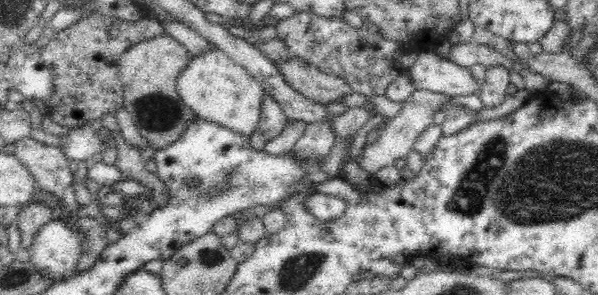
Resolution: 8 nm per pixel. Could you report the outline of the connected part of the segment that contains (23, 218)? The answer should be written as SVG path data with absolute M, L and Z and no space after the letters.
M43 202L25 205L17 215L17 226L21 235L21 248L28 249L38 230L52 221L52 209Z

